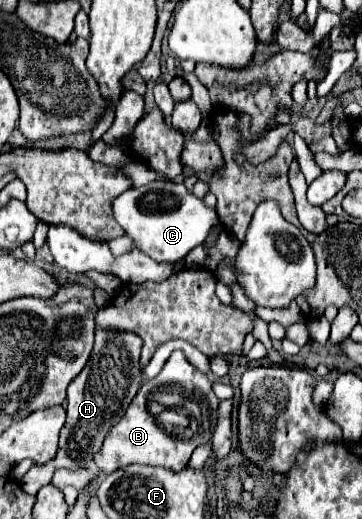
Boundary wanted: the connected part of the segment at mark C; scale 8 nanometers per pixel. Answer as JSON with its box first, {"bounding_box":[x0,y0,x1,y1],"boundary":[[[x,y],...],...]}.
{"bounding_box":[111,180,219,262],"boundary":[[[171,180],[129,188],[113,200],[111,208],[119,226],[135,242],[135,248],[151,256],[155,262],[177,262],[185,258],[187,252],[203,244],[209,230],[219,224],[219,216],[213,208],[207,208],[191,190]]]}

